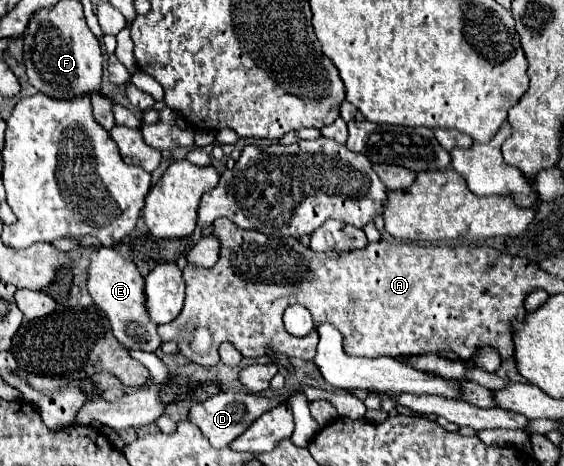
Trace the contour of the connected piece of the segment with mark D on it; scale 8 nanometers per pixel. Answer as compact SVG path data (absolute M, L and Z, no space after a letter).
M218 391L206 401L194 403L190 407L190 421L196 423L200 431L204 433L204 437L214 447L220 449L220 447L228 447L230 441L234 441L240 433L244 433L244 429L248 429L248 425L252 425L252 421L260 417L260 413L264 413L264 409L272 409L272 407L276 407L276 401L266 399L262 395L242 393L242 391Z

